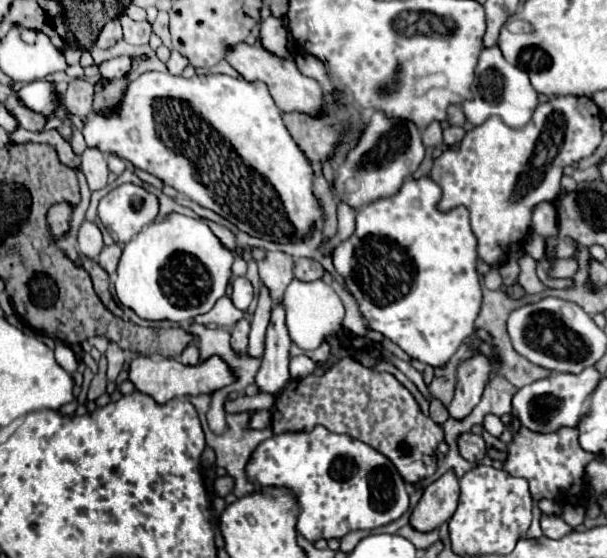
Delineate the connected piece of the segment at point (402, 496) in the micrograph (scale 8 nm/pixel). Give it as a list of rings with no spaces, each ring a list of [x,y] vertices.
[[[316,426],[310,432],[284,432],[272,436],[252,454],[246,472],[256,486],[286,486],[298,496],[300,516],[296,528],[308,542],[318,542],[322,538],[340,540],[352,530],[374,530],[398,520],[408,510],[406,482],[394,464],[372,446],[346,434],[334,434],[324,426]]]

